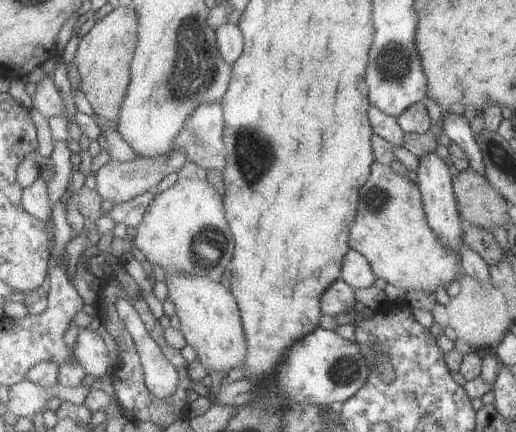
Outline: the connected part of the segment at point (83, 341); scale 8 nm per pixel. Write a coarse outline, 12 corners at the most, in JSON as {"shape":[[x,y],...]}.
{"shape":[[80,328],[75,356],[87,375],[108,376],[114,367],[97,330]]}

